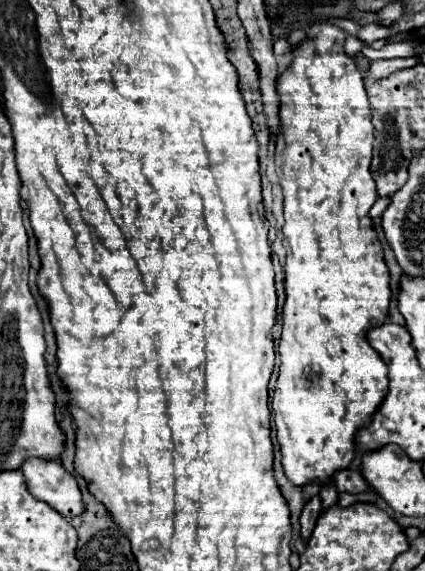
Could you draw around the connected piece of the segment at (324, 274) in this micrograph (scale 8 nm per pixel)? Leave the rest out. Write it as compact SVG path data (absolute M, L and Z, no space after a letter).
M332 23L312 25L308 29L308 37L294 47L290 67L276 81L276 93L278 93L278 99L280 99L280 107L278 107L280 133L276 135L274 161L276 161L276 173L278 173L278 179L280 179L280 187L282 187L282 193L284 193L284 219L286 219L286 223L282 227L282 235L284 235L282 243L286 247L286 263L284 263L286 301L284 301L284 307L282 307L282 323L284 325L282 325L280 345L278 345L280 373L278 373L278 381L276 381L276 389L274 389L274 397L272 397L272 409L274 409L274 423L276 423L276 429L278 429L282 467L286 471L288 479L294 485L306 485L310 481L326 483L326 481L332 479L332 475L338 469L346 469L350 465L350 461L354 459L354 433L356 433L356 429L370 423L372 413L378 409L378 405L382 403L382 397L388 391L388 367L382 361L382 357L366 341L366 331L370 327L376 327L376 325L384 323L384 319L388 315L388 303L390 303L388 267L384 263L382 247L380 247L380 241L376 237L376 231L372 229L370 217L368 217L370 207L378 199L376 183L370 175L370 161L372 161L372 147L374 147L374 127L372 127L372 115L370 115L370 101L368 101L368 95L366 95L366 89L364 89L364 83L362 83L362 73L356 67L354 59L350 55L346 55L344 41L346 41L346 31L340 29L338 25L332 25Z

